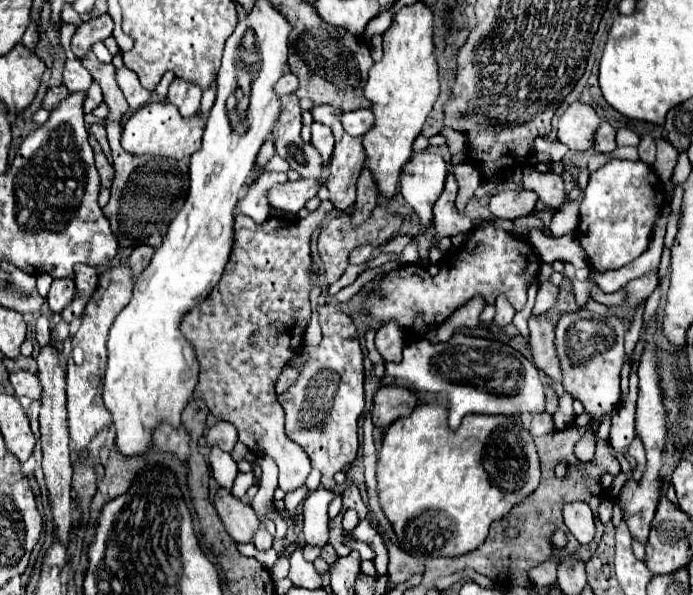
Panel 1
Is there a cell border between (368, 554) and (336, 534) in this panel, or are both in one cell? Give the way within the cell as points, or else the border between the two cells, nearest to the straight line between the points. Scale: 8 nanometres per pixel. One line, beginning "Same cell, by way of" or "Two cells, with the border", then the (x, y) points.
Two cells, with the border (351, 536), (348, 537), (348, 539), (346, 539), (345, 543), (352, 551)

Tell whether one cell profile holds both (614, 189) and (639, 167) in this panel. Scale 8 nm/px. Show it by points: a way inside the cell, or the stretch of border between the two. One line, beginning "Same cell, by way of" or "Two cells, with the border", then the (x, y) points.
Same cell, by way of (627, 174)

